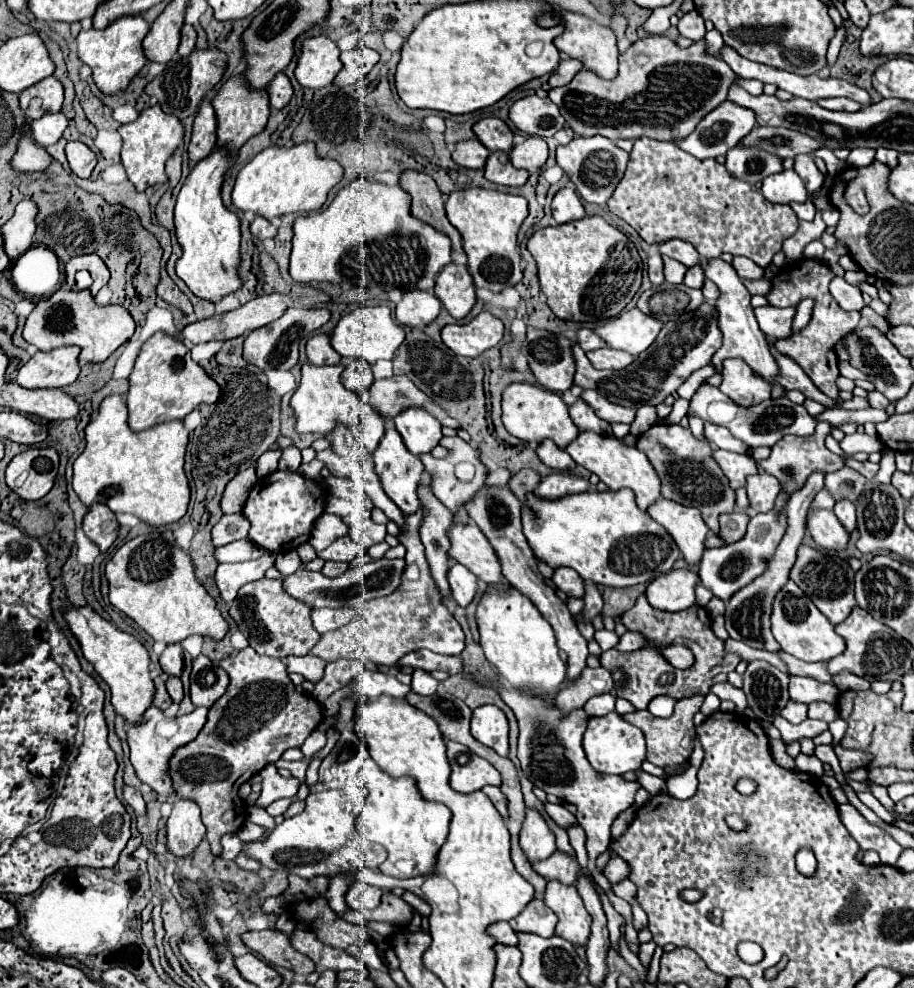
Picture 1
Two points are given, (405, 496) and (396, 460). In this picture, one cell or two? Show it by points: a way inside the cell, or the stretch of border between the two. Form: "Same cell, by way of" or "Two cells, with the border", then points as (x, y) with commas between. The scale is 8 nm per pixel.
Same cell, by way of (403, 478)

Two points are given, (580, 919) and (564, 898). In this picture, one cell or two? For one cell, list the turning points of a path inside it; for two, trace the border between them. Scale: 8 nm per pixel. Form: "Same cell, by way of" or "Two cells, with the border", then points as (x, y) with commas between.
Same cell, by way of (571, 911)

